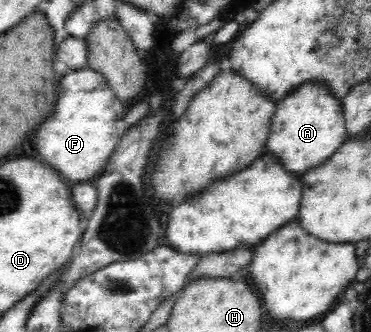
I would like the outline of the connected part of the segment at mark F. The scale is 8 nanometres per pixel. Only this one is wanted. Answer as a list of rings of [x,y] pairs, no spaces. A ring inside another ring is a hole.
[[[66,38],[60,46],[56,48],[58,60],[62,61],[69,68],[69,73],[60,77],[60,88],[58,88],[58,100],[52,116],[38,126],[36,130],[36,148],[42,156],[44,162],[48,162],[56,172],[66,176],[68,180],[74,182],[90,182],[96,180],[103,174],[112,152],[120,142],[123,134],[116,129],[116,113],[114,110],[115,96],[108,87],[106,80],[98,72],[94,72],[88,67],[87,42],[78,38]]]

